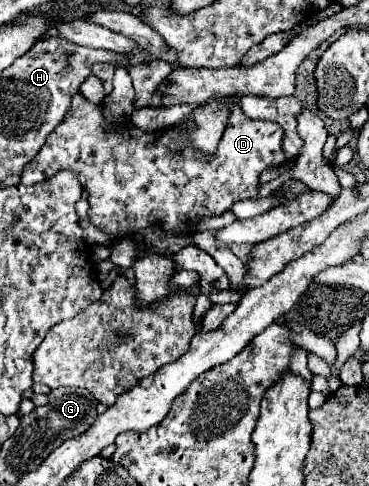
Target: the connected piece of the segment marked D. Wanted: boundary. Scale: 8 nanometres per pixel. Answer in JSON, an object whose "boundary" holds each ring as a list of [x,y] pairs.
{"boundary":[[[80,91],[72,97],[72,107],[66,113],[64,121],[48,135],[36,157],[24,167],[20,183],[22,185],[36,185],[50,179],[57,171],[68,169],[74,171],[88,193],[88,217],[90,221],[116,239],[132,236],[136,239],[140,253],[160,253],[172,255],[186,245],[192,245],[192,239],[186,231],[186,221],[190,217],[212,217],[228,211],[234,201],[238,199],[256,199],[258,197],[258,175],[266,167],[276,167],[286,163],[284,151],[280,149],[282,129],[276,123],[266,121],[246,121],[242,109],[234,105],[228,109],[226,129],[218,143],[214,155],[200,153],[190,145],[182,147],[182,137],[178,135],[176,127],[166,127],[160,131],[142,131],[132,119],[106,119],[102,105],[88,101]]]}

